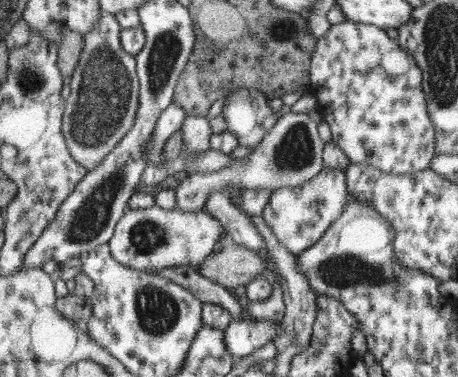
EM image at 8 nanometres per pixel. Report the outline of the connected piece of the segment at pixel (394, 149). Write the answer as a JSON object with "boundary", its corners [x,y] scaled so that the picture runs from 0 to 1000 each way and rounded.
{"boundary":[[[751,56],[740,64],[723,66],[707,98],[692,109],[690,135],[683,141],[683,170],[677,172],[679,244],[690,255],[694,289],[707,308],[723,342],[723,369],[760,414],[764,432],[799,435],[823,443],[828,451],[852,456],[856,462],[891,462],[900,456],[919,456],[939,443],[939,432],[950,414],[950,342],[934,302],[934,281],[921,231],[921,186],[910,172],[902,143],[895,143],[871,114],[847,98],[841,77],[830,77],[817,66],[795,66],[773,56]]]}

